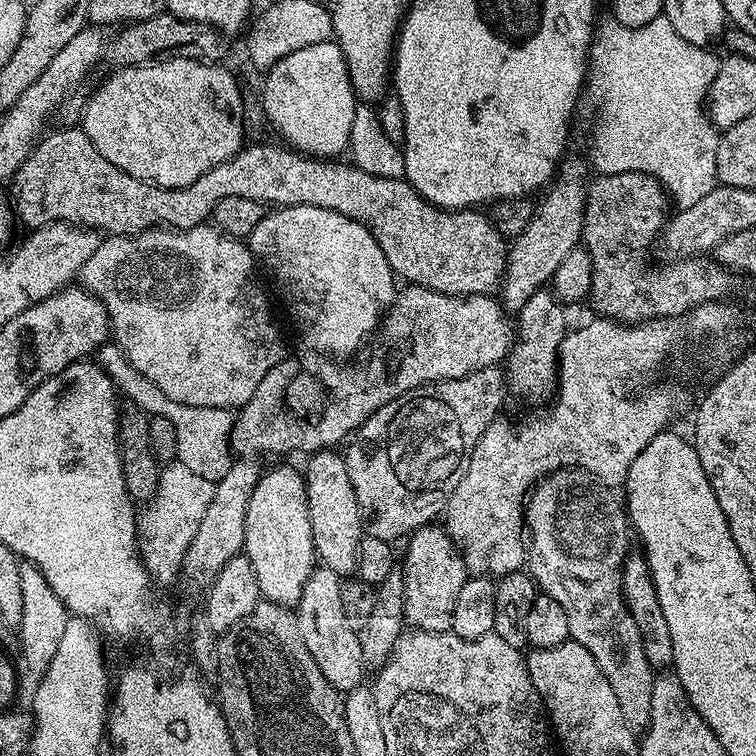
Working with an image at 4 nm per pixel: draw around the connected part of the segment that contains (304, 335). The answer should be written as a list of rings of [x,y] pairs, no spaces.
[[[299,204],[298,206],[290,206],[289,208],[277,207],[275,210],[265,211],[262,222],[258,222],[258,226],[254,226],[254,230],[246,237],[246,243],[253,256],[262,265],[263,271],[265,268],[272,275],[272,280],[276,283],[276,288],[280,291],[281,298],[284,299],[284,308],[288,311],[288,316],[292,319],[292,324],[296,327],[296,332],[300,335],[301,342],[306,347],[313,348],[316,352],[325,352],[328,355],[325,357],[340,358],[336,356],[354,355],[363,346],[364,339],[375,328],[377,331],[381,327],[384,313],[392,305],[392,301],[396,299],[398,291],[397,281],[394,279],[391,266],[386,262],[386,254],[382,254],[382,246],[378,246],[378,242],[372,237],[371,230],[365,224],[360,224],[356,220],[346,218],[334,210],[326,210],[318,206],[302,206]]]

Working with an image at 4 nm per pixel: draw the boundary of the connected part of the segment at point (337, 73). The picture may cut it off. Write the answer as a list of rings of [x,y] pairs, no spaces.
[[[329,40],[296,50],[275,63],[265,76],[264,112],[293,149],[316,158],[334,158],[349,147],[358,97],[339,44]]]

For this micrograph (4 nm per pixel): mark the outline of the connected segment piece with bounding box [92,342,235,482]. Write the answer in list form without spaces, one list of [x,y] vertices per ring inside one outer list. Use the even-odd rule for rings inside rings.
[[[109,342],[96,349],[92,356],[93,363],[106,373],[116,385],[117,391],[129,403],[133,403],[141,412],[148,416],[160,416],[166,418],[174,426],[174,434],[178,434],[178,446],[176,447],[176,460],[182,466],[188,467],[194,474],[210,481],[218,481],[226,478],[226,470],[234,461],[232,450],[232,426],[235,415],[227,408],[186,406],[174,402],[168,398],[154,382],[150,382],[145,375],[131,366],[125,352],[114,342]]]

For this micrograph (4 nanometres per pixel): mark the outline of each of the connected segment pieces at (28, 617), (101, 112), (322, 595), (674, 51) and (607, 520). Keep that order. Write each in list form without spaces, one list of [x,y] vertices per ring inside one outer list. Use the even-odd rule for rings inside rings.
[[[21,561],[20,585],[22,589],[22,622],[19,636],[19,649],[22,648],[22,658],[26,666],[27,674],[21,677],[17,685],[17,699],[24,706],[31,705],[33,694],[50,666],[59,643],[65,640],[65,630],[70,619],[70,613],[64,603],[58,598],[46,578],[42,577],[41,571],[36,564]]]
[[[161,58],[151,64],[138,64],[135,66],[124,66],[113,74],[109,80],[104,80],[96,88],[96,93],[88,100],[88,105],[84,108],[84,121],[82,127],[86,138],[94,142],[94,150],[106,158],[114,166],[118,166],[126,174],[130,174],[139,180],[145,180],[148,184],[156,184],[159,188],[189,188],[189,186],[206,170],[226,162],[230,157],[236,155],[245,147],[244,140],[244,100],[240,97],[240,88],[236,85],[236,80],[227,72],[226,69],[220,68],[219,63],[205,62],[203,60],[191,60],[190,58]]]
[[[323,566],[313,568],[310,578],[306,578],[306,586],[302,590],[302,598],[295,614],[302,642],[306,642],[310,658],[314,658],[318,670],[322,670],[322,678],[326,678],[331,688],[346,694],[365,683],[366,665],[362,658],[360,633],[350,630],[350,625],[342,615],[341,583],[342,578],[334,574],[334,570]]]
[[[663,14],[654,18],[654,22],[646,22],[646,26],[638,26],[637,28],[622,26],[615,18],[608,18],[601,30],[599,27],[598,35],[593,39],[590,49],[591,63],[586,69],[586,96],[592,99],[592,104],[596,107],[596,130],[592,134],[590,164],[597,173],[613,176],[614,174],[626,174],[627,172],[644,172],[647,176],[653,176],[664,187],[671,203],[677,209],[689,208],[694,206],[694,202],[702,202],[702,198],[706,198],[706,194],[710,194],[710,190],[718,187],[716,163],[718,162],[718,146],[720,145],[721,133],[716,125],[708,119],[706,101],[710,86],[720,69],[721,57],[719,55],[715,56],[710,51],[712,50],[707,47],[692,45],[690,42],[686,42],[685,38],[679,37],[676,30],[670,26],[669,19]]]
[[[560,468],[539,481],[527,497],[524,510],[526,571],[536,581],[537,589],[543,595],[554,598],[554,602],[560,603],[562,610],[566,610],[571,639],[590,650],[594,662],[598,662],[598,670],[606,674],[606,682],[610,682],[614,695],[618,697],[618,706],[622,709],[622,718],[626,718],[626,726],[640,734],[650,722],[654,670],[646,658],[638,624],[634,622],[624,600],[622,573],[624,557],[630,552],[630,521],[621,497],[616,497],[611,490],[607,483],[598,482],[597,477],[583,468]]]

